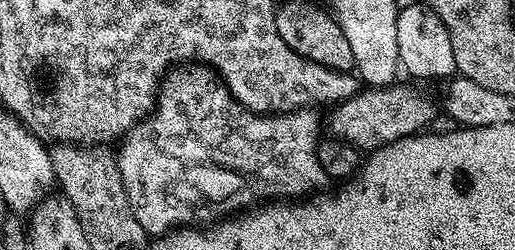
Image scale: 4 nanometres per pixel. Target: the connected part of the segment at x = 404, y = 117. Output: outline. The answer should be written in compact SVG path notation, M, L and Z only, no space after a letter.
M368 86L354 93L349 100L342 100L331 109L332 117L327 117L326 128L333 137L353 144L361 153L371 154L376 149L404 136L417 135L427 129L429 122L437 116L438 108L431 104L420 92L412 88L392 88L396 86Z

